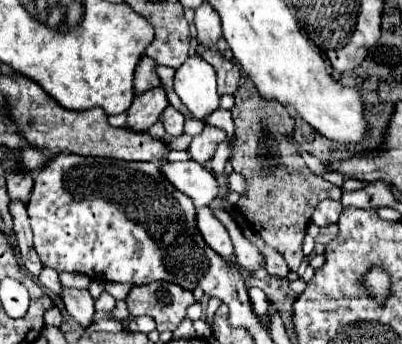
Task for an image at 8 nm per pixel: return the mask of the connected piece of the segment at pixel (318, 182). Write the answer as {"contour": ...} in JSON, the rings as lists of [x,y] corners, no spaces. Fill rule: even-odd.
{"contour":[[[241,80],[239,92],[241,94],[235,94],[235,106],[231,110],[237,136],[231,164],[235,172],[245,176],[247,194],[241,196],[235,210],[249,220],[267,246],[283,254],[289,270],[297,270],[303,260],[301,242],[309,224],[309,216],[321,200],[341,200],[341,190],[325,178],[313,174],[297,150],[287,142],[293,130],[293,118],[283,104],[259,96],[251,80]],[[273,156],[281,156],[281,160],[273,160]],[[265,216],[275,216],[275,220],[265,224]]]}

